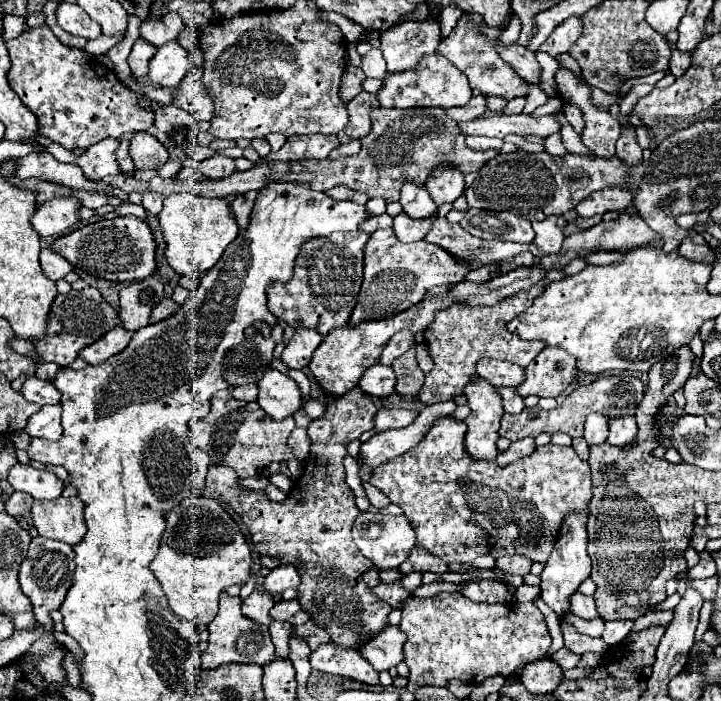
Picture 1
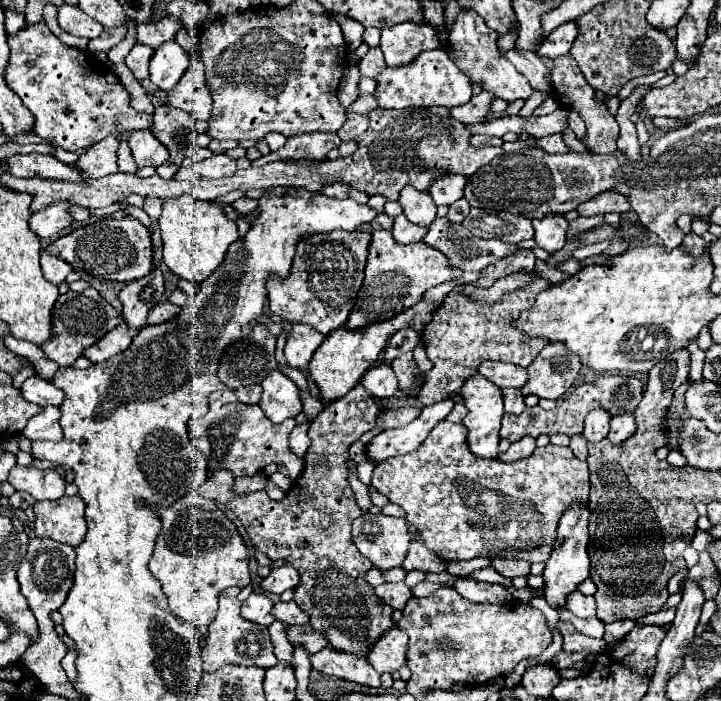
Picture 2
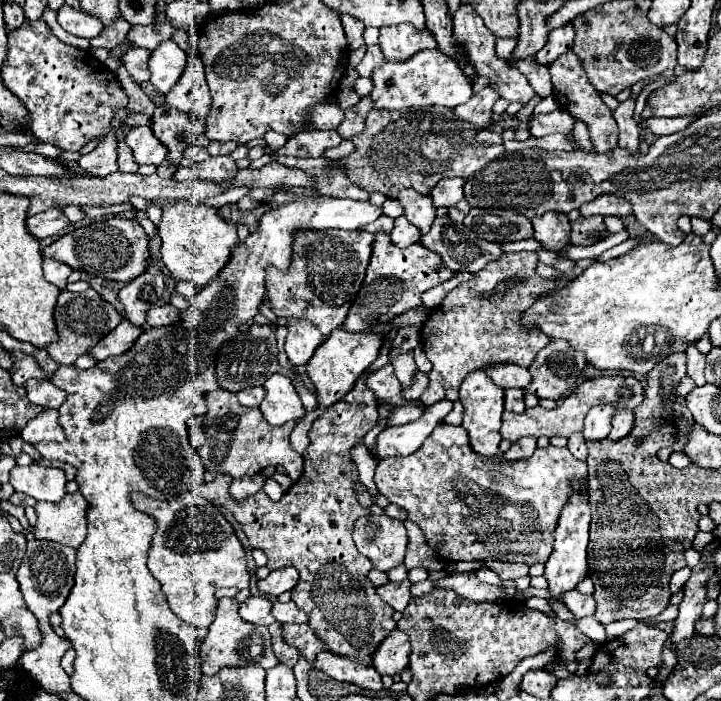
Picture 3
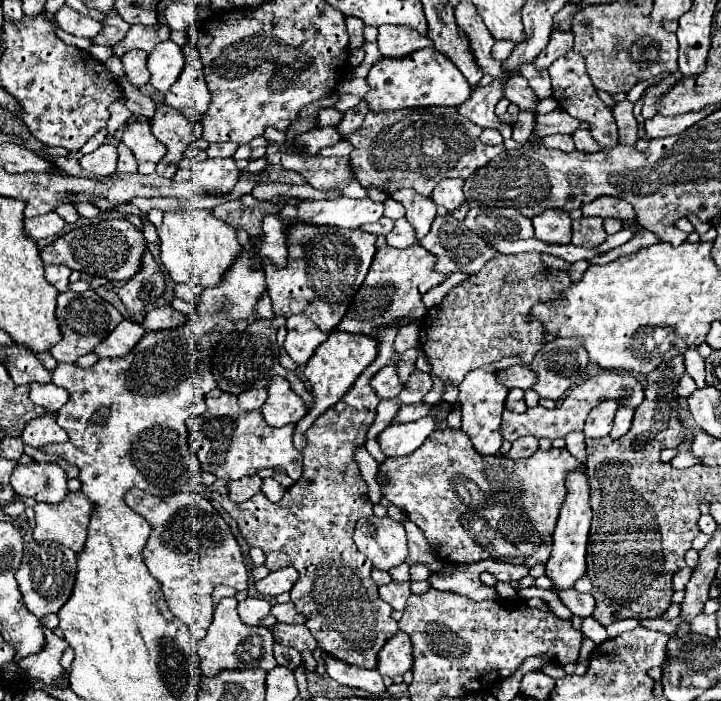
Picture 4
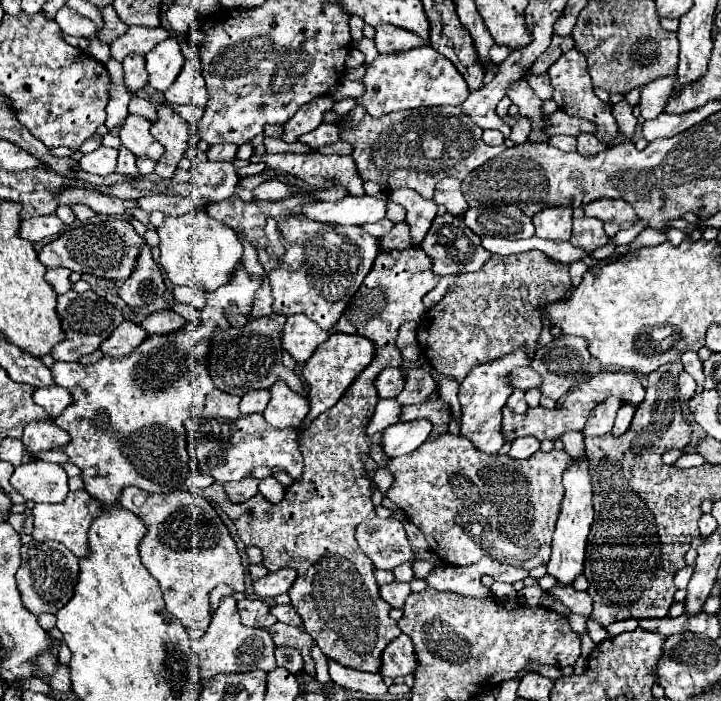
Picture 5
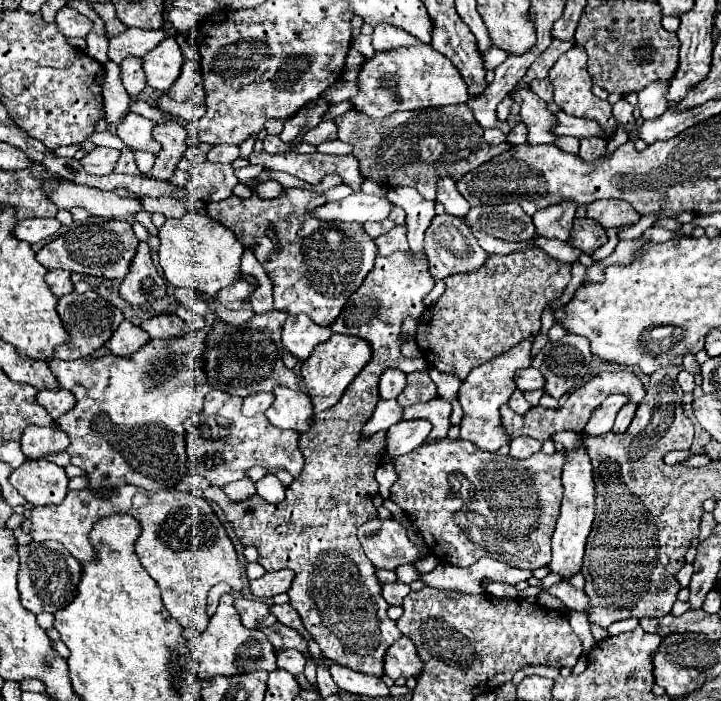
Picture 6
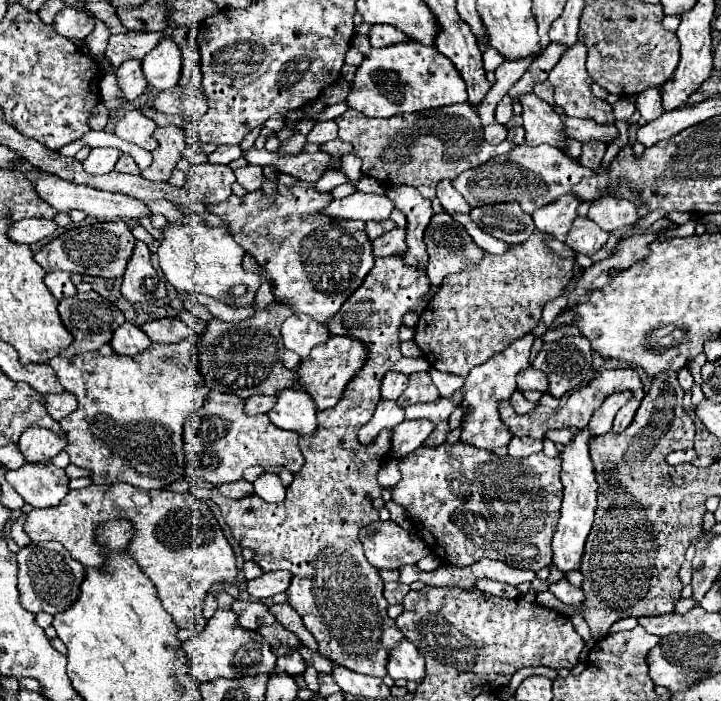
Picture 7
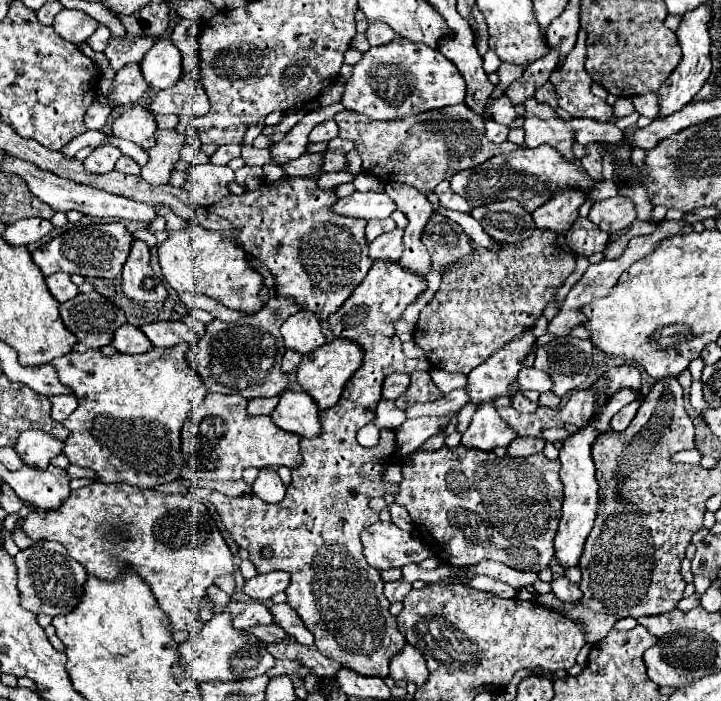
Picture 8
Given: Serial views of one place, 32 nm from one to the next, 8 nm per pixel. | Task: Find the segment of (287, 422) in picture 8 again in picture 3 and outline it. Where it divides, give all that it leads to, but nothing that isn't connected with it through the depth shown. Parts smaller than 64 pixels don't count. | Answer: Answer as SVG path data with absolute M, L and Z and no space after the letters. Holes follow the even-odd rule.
M272 374L264 382L264 390L266 396L260 404L260 410L272 426L280 426L288 420L298 420L304 416L304 406L288 376Z

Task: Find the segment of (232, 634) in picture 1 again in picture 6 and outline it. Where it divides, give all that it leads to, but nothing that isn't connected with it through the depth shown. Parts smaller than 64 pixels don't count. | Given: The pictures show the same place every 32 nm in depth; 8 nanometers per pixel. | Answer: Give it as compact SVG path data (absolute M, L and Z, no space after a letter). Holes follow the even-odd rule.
M224 594L220 598L220 606L216 614L210 618L210 624L202 636L190 640L190 654L198 662L196 674L200 680L208 680L216 674L244 674L254 670L276 670L274 646L262 630L250 630L240 624L240 616L234 608L234 596Z

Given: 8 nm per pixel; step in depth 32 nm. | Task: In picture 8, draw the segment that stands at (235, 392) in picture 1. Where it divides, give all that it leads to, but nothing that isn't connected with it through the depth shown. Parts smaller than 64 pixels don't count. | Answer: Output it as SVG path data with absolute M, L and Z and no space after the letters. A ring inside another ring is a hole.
M278 396L276 398L252 398L252 400L248 400L248 412L270 414L276 404L278 404Z

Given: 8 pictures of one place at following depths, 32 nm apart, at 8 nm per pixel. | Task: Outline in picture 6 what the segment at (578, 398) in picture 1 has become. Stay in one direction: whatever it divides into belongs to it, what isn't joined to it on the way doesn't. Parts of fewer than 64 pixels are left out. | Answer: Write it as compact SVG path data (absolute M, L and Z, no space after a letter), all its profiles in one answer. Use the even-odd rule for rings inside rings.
M620 370L620 372L600 372L598 376L594 376L590 382L574 388L564 406L562 408L554 408L554 410L548 410L548 408L542 408L542 406L536 406L536 408L530 408L526 414L516 414L508 408L508 404L504 404L500 408L500 414L502 414L502 424L504 424L504 430L508 434L508 438L518 438L518 436L532 436L540 442L544 440L550 440L554 434L558 432L564 432L564 430L574 430L574 432L582 432L592 410L596 406L602 404L604 398L608 398L610 394L624 394L630 402L636 402L640 404L642 398L644 398L644 388L642 388L642 382L638 380L636 374L628 372L628 370Z

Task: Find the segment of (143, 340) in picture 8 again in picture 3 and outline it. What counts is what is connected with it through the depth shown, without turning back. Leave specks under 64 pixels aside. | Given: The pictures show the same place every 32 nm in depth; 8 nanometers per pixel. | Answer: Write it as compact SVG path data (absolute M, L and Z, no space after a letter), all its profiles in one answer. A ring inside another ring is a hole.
M122 320L116 330L112 330L94 348L88 350L88 356L92 356L96 362L102 362L110 356L122 354L134 344L134 340L136 340L136 336L140 336L140 332L142 332L142 328L136 328L136 326L128 324L126 320Z

